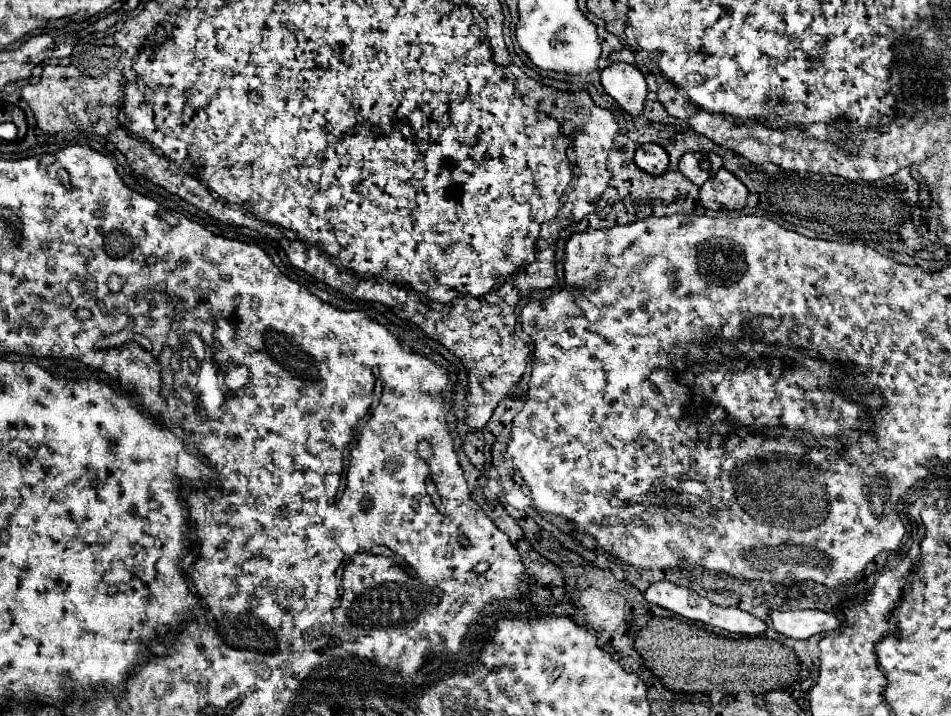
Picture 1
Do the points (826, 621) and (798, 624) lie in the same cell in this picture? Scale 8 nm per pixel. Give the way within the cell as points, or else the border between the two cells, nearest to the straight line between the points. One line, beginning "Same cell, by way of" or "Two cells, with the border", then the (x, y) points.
Same cell, by way of (812, 620)

